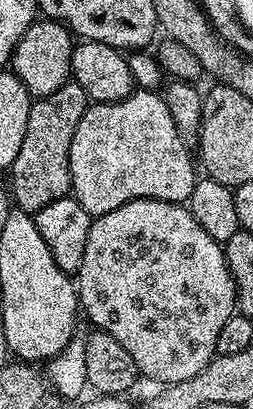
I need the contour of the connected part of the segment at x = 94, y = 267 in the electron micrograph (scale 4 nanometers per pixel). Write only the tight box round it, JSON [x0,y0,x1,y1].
[74,200,237,386]

